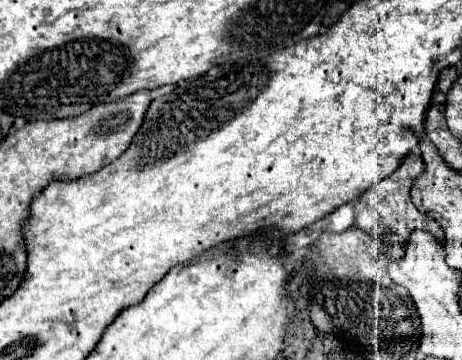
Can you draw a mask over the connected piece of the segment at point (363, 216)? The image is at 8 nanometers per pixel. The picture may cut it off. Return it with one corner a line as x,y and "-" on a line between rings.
408,154
400,168
388,176
386,180
374,184
370,190
366,190
358,202
356,202
356,224
360,230
364,232
370,232
374,236
386,236
386,234
396,234
400,238
400,242
406,242
406,238
414,232
414,230
426,230
430,234
434,234
434,238
442,240
444,242
444,232
440,230
440,226
436,224
436,220
432,220
430,216
426,214
420,214
416,210
416,206
412,204
412,198
410,198
410,190
412,190
412,184
414,180
422,174
424,170
424,162
418,154

